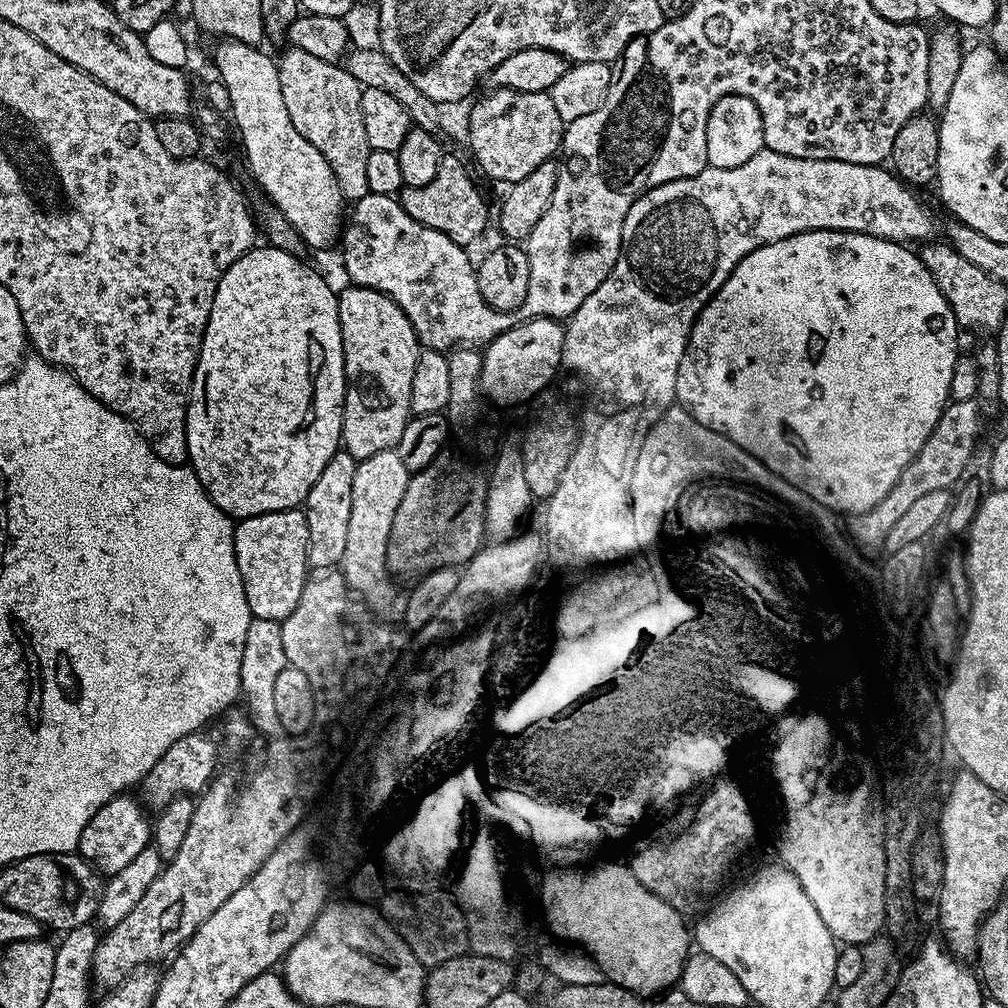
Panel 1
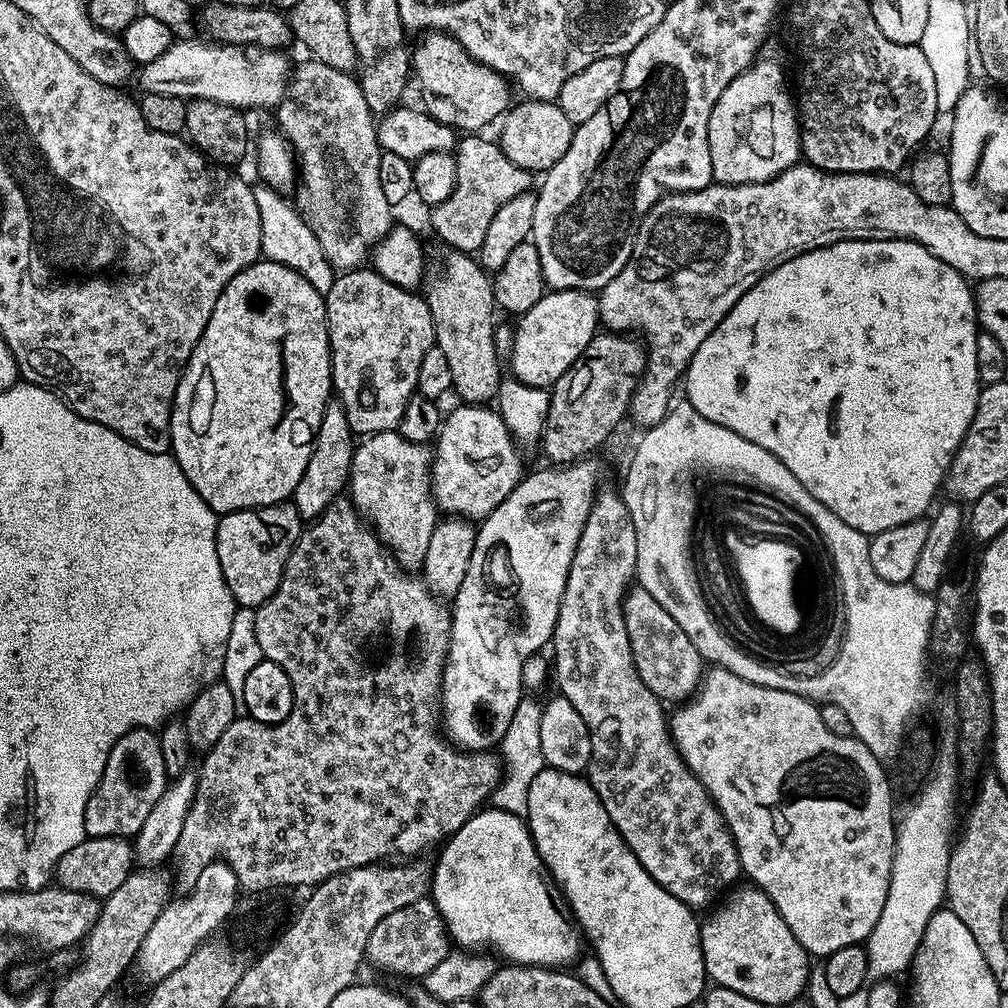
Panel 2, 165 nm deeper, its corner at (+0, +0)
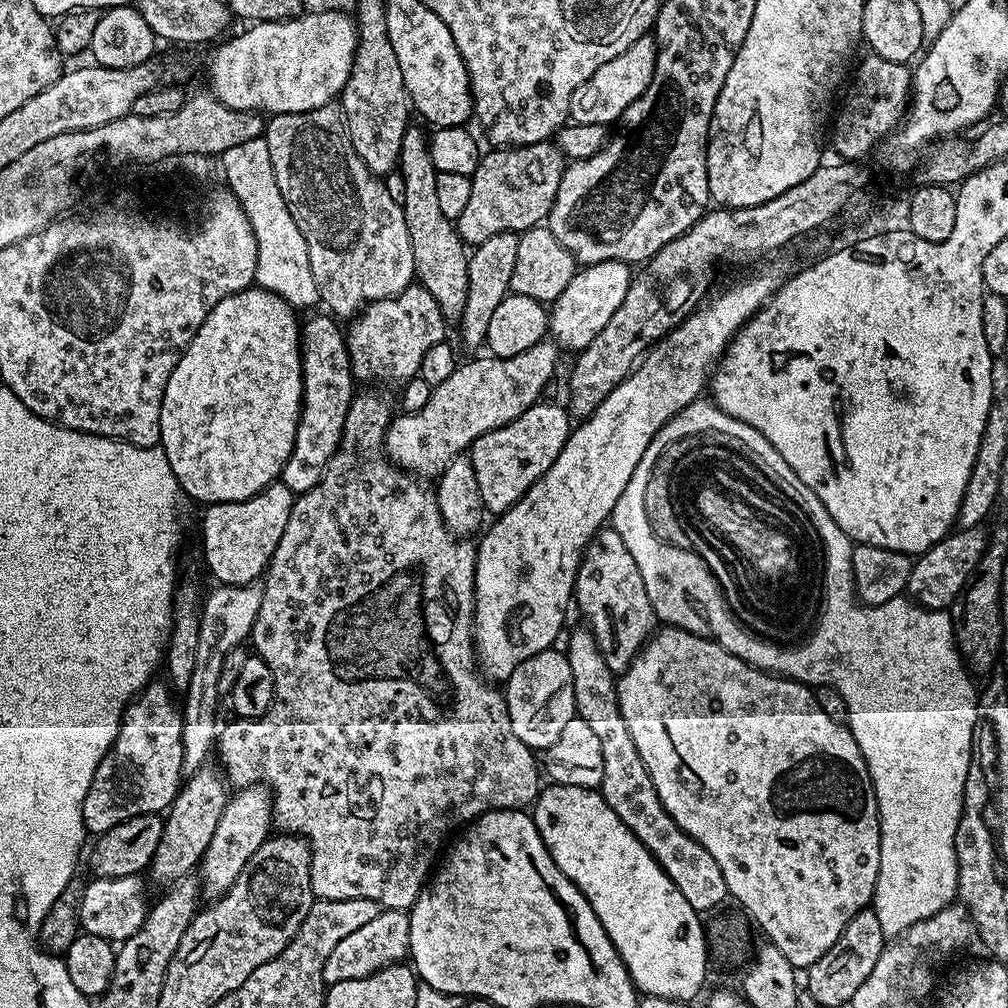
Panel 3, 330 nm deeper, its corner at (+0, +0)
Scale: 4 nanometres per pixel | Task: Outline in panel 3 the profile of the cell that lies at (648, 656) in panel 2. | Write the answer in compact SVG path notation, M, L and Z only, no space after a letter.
M605 526L592 537L590 543L588 543L587 548L584 549L580 557L580 569L576 572L576 587L574 589L574 604L575 607L580 607L580 612L584 616L588 616L588 621L586 621L587 627L590 629L592 637L596 639L596 645L598 650L602 654L602 658L606 662L606 666L614 674L619 674L621 672L627 672L628 664L638 653L640 653L641 648L644 647L645 640L652 635L653 632L657 631L658 621L656 618L656 611L650 606L650 598L646 594L646 586L644 585L644 576L638 571L638 562L634 558L630 558L630 550L626 550L625 544L622 543L622 537L617 534L611 526Z

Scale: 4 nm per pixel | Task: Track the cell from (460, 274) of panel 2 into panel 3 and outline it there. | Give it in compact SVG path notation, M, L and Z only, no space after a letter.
M409 126L402 138L402 150L400 151L400 163L398 165L398 171L402 174L402 182L406 182L406 194L402 201L402 207L406 218L406 230L410 234L410 250L414 250L415 279L421 288L430 290L430 295L433 296L434 302L438 302L445 321L456 322L459 321L462 310L466 306L469 253L466 251L464 241L456 233L455 223L448 220L446 214L442 214L437 197L437 171L428 153L428 142L429 137L426 132L424 136L423 130L416 128L416 126Z

